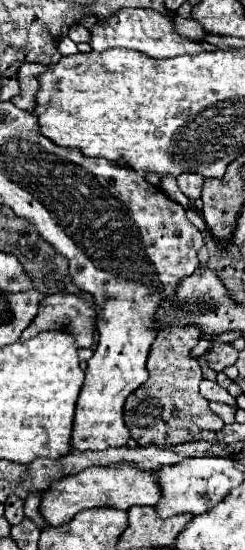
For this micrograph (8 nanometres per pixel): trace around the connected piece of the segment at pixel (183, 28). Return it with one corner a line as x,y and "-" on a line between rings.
174,16
172,20
176,24
178,34
194,38
194,40
204,40
204,30
202,30
202,26
198,26
196,20
186,20
186,18
180,18
180,16

